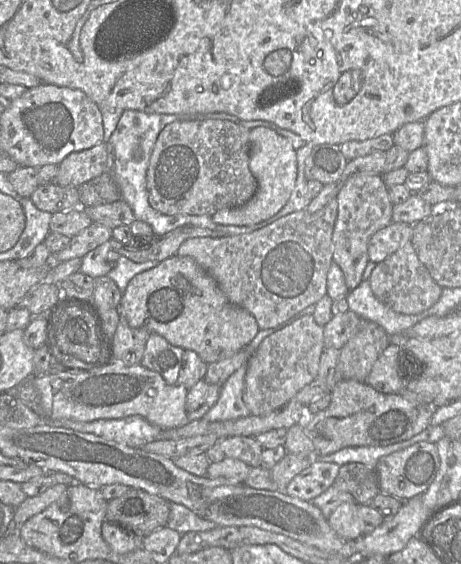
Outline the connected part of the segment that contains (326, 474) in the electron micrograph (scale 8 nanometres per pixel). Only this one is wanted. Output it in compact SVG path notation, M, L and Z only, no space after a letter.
M313 458L312 463L297 474L288 484L285 493L304 501L311 501L330 488L340 466Z

